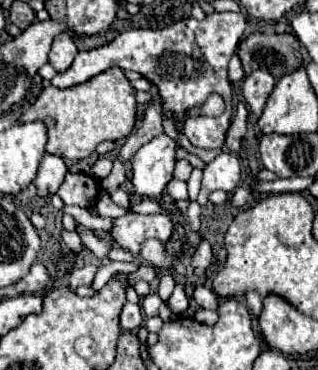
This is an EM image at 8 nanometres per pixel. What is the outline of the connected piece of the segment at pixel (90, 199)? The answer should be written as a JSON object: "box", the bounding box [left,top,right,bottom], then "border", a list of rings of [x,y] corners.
{"box":[57,173,101,207],"border":[[[67,173],[57,195],[63,199],[65,205],[93,207],[99,191],[101,191],[101,187],[95,177],[85,175],[85,173]]]}

